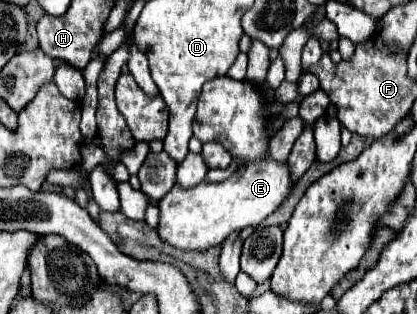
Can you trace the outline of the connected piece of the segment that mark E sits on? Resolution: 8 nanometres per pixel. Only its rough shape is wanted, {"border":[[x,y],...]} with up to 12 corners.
{"border":[[246,163],[222,183],[174,185],[156,231],[206,251],[290,195],[288,165]]}

